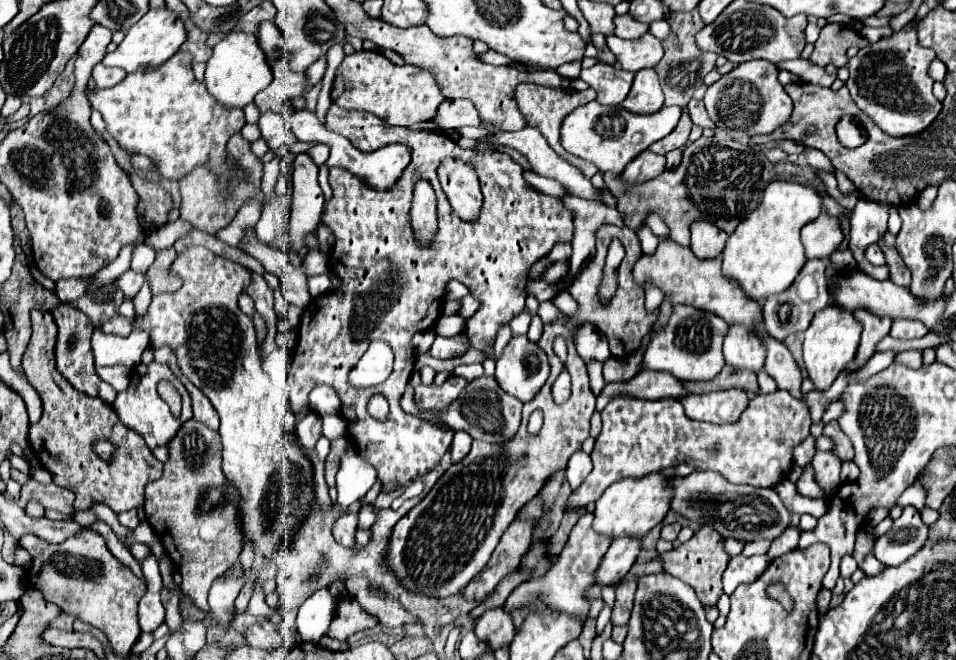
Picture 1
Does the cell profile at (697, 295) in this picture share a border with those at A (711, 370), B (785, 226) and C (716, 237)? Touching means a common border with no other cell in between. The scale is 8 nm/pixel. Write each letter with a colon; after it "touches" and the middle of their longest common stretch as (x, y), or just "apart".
A: touches (704, 310)
B: touches (738, 283)
C: touches (702, 258)

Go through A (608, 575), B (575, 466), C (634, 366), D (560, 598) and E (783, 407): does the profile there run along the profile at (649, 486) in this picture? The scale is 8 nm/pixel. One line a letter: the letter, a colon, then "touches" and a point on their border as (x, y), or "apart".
A: touches (627, 536)
B: apart
C: apart
D: touches (598, 532)
E: touches (626, 479)

